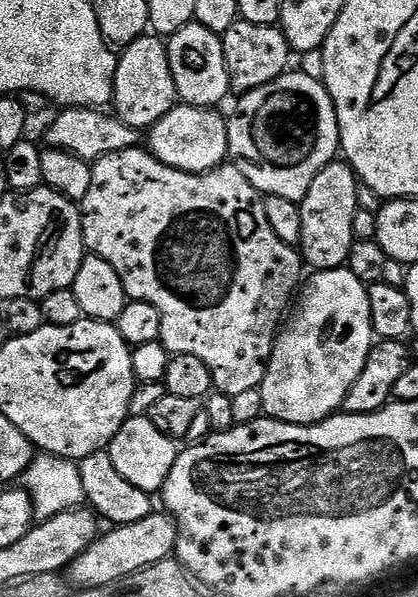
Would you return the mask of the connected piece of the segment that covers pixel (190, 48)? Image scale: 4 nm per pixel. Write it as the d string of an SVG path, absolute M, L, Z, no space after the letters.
M194 20L167 39L170 72L174 76L177 99L186 106L216 108L224 97L229 97L228 69L224 55L224 39L221 35L210 32Z

